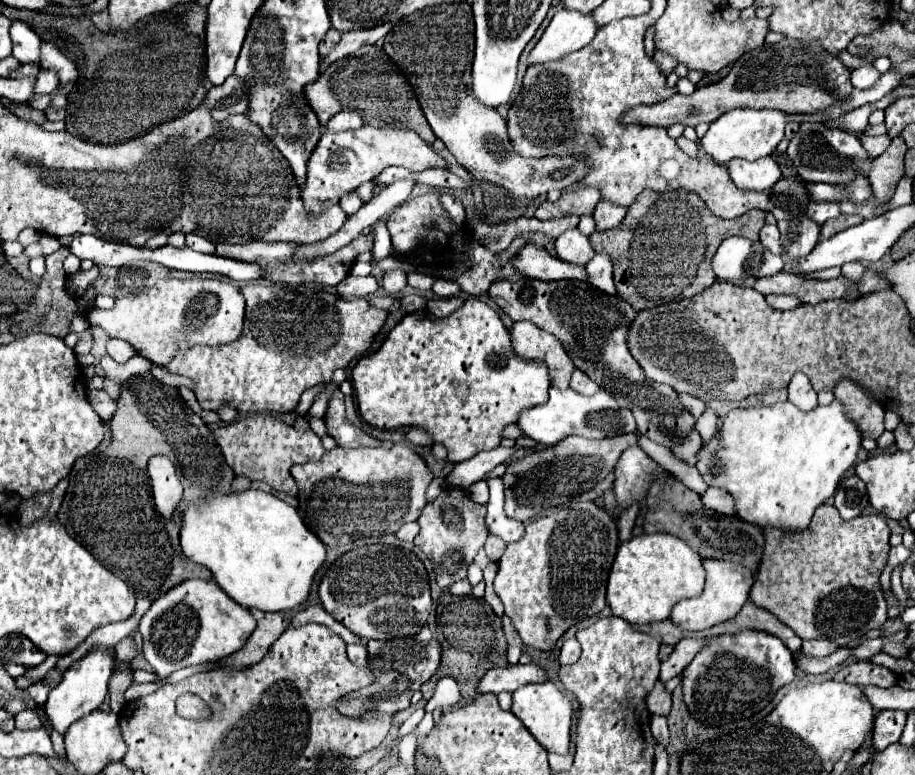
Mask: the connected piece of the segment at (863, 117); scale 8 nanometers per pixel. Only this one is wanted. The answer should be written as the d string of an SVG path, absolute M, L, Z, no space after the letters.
M867 104L867 106L855 108L855 110L851 110L851 112L839 116L839 118L823 120L823 124L825 124L825 126L835 126L835 128L839 128L839 130L845 130L845 132L849 132L849 134L861 138L861 136L863 136L863 130L867 128L867 118L869 118L871 112L873 112L873 108L871 108L871 104Z

